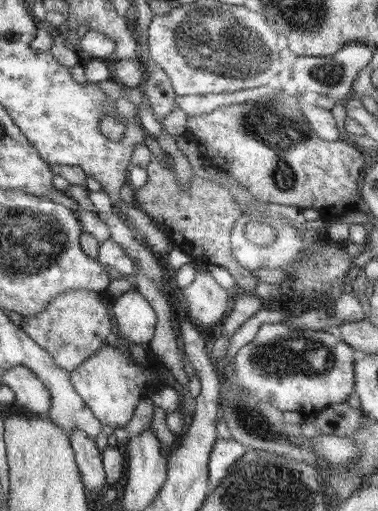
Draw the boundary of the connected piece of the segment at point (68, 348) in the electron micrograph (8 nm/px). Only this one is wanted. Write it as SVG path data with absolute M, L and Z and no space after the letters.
M74 289L62 291L48 303L48 307L44 307L44 311L32 317L22 317L20 326L36 344L52 356L60 368L76 370L88 356L96 354L113 337L112 322L106 306L108 300L104 299L106 293Z

